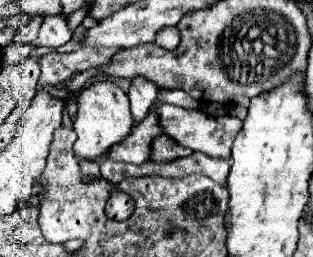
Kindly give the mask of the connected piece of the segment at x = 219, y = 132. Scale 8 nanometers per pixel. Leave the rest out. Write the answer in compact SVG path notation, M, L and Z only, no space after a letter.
M173 104L157 106L157 114L159 114L165 134L169 134L175 142L179 142L181 146L185 146L193 152L209 154L209 158L225 158L225 160L231 158L231 144L243 126L243 122L239 118L229 116L229 114L213 118L201 110L185 110L185 108L179 108Z

